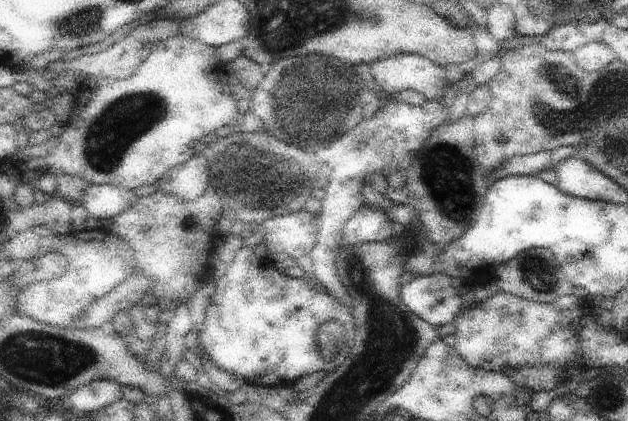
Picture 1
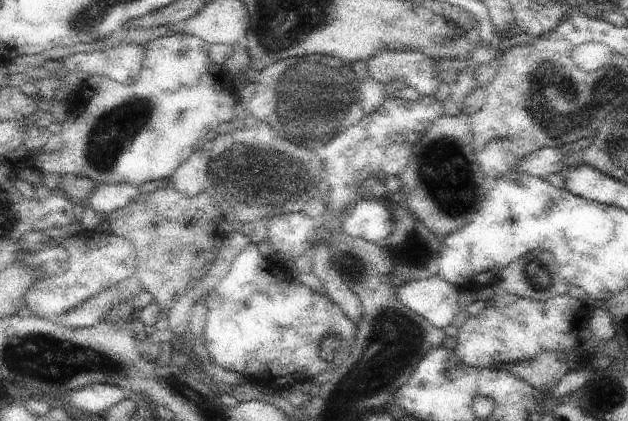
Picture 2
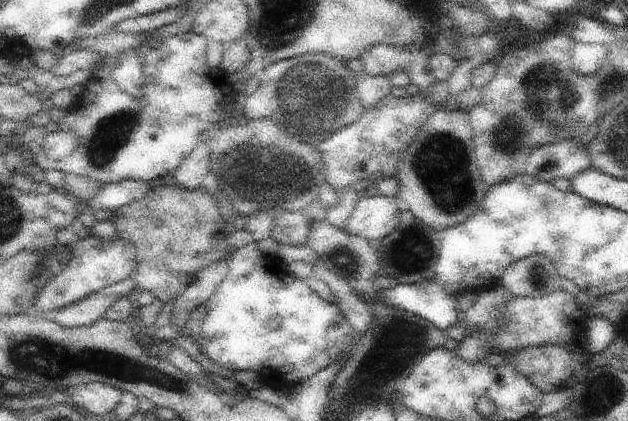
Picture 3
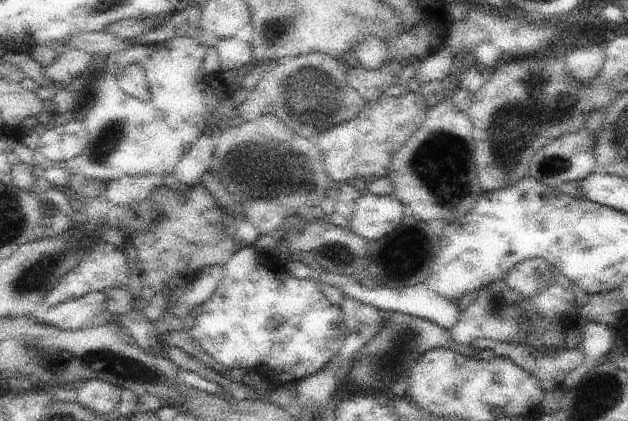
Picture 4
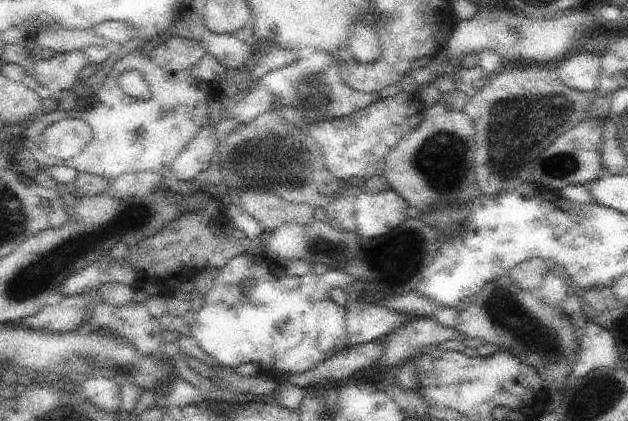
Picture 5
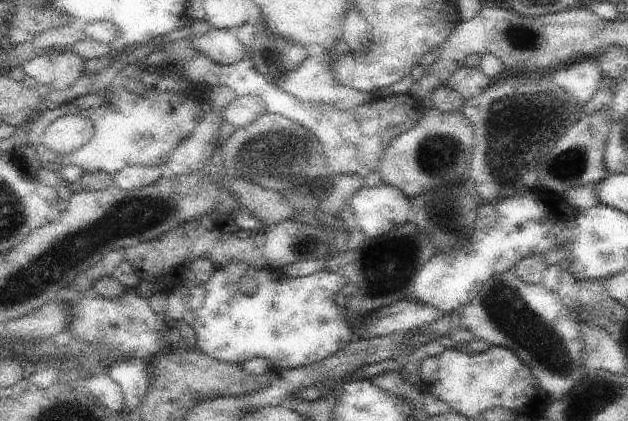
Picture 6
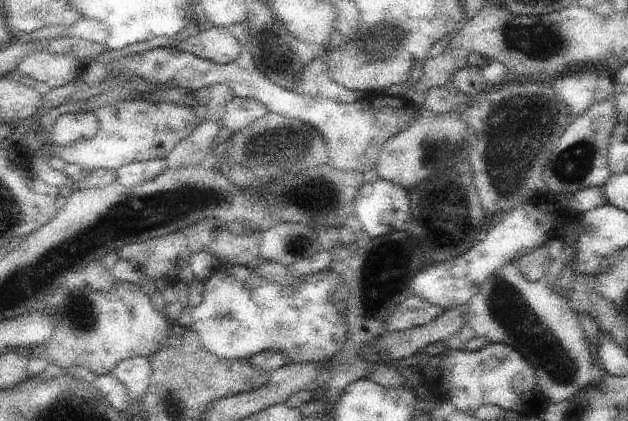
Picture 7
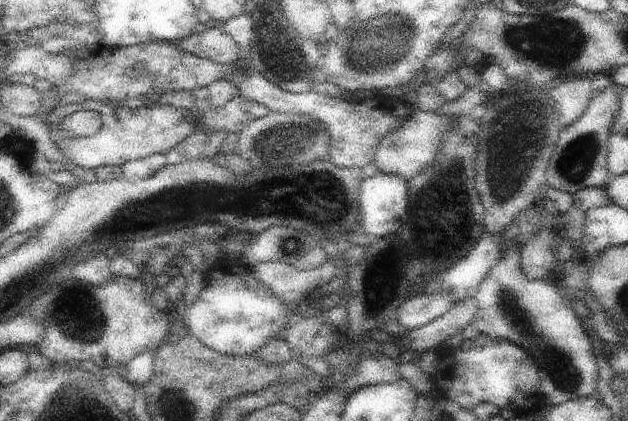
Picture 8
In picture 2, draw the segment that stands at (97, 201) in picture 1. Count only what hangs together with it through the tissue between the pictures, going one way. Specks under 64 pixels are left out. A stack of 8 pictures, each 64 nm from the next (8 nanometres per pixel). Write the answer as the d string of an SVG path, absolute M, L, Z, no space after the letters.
M96 183L86 206L98 215L106 215L132 204L138 196L140 189L130 183Z

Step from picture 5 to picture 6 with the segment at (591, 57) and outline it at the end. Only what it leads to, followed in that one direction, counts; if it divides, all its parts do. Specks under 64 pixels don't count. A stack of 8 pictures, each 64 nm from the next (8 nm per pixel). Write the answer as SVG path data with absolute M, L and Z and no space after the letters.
M582 57L555 72L555 81L580 107L598 92L602 76L600 57Z

